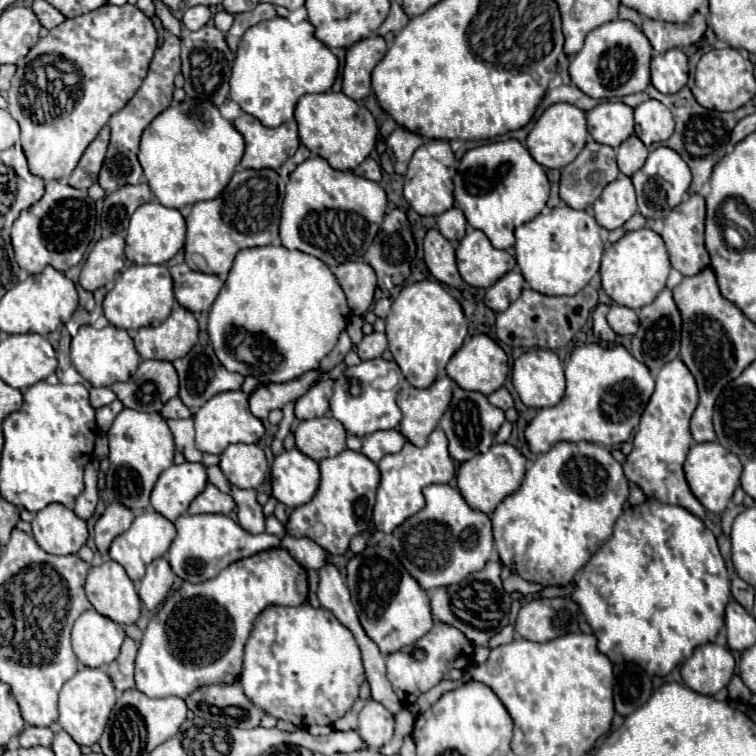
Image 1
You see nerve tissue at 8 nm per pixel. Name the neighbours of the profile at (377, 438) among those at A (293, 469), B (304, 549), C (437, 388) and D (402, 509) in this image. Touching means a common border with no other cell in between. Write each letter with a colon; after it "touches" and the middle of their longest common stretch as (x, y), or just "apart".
A: apart
B: apart
C: touches (402, 435)
D: touches (392, 453)

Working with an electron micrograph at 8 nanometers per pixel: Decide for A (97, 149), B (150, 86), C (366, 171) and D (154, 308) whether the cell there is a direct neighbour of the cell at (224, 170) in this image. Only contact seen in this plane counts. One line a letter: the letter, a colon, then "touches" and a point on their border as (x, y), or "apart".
A: apart
B: touches (141, 136)
C: apart
D: apart

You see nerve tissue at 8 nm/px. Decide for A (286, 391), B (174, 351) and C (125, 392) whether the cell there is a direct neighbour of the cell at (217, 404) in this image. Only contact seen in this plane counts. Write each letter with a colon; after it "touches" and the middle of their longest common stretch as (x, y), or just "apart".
A: touches (251, 412)
B: apart
C: apart

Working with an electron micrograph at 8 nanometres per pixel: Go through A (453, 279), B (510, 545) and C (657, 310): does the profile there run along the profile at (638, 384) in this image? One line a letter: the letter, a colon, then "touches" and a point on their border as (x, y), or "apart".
A: apart
B: touches (576, 442)
C: touches (643, 364)

